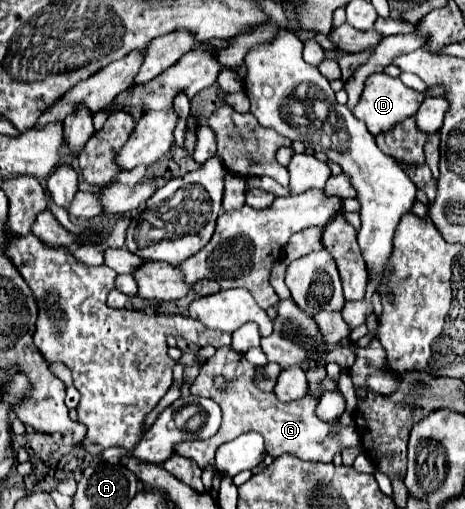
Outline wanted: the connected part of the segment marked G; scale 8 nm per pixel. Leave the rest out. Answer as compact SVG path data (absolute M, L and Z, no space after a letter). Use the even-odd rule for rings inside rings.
M220 347L216 351L216 355L208 359L208 363L200 369L200 375L196 377L190 391L194 395L200 395L200 397L210 397L220 405L222 425L220 425L220 431L206 441L184 441L184 443L176 445L178 455L194 459L200 467L206 467L208 463L214 465L216 449L222 443L228 443L228 441L232 441L238 435L248 433L248 431L256 431L264 437L266 453L274 459L284 455L284 453L294 453L304 461L332 463L334 455L342 453L342 449L360 445L360 437L358 437L358 431L354 427L340 427L340 433L336 437L328 435L332 423L324 423L316 417L314 407L316 407L318 399L310 397L310 393L298 401L280 403L274 393L264 393L264 391L254 387L254 383L252 383L254 375L256 375L254 365L248 363L246 357L236 353L232 347ZM218 375L222 375L226 379L224 389L218 389L214 385L214 377L218 377Z

